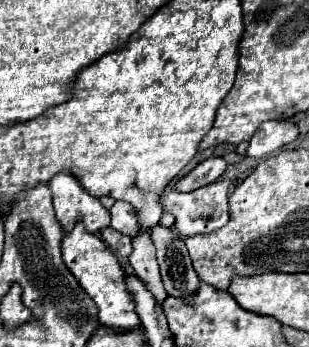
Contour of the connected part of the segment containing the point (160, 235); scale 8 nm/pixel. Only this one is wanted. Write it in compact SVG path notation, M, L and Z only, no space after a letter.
M162 224L152 226L150 234L152 234L152 242L156 246L156 256L158 256L160 274L162 274L166 292L174 298L188 302L188 298L192 298L192 294L196 294L196 290L200 286L200 278L192 268L184 240L176 238L174 230L166 228Z

